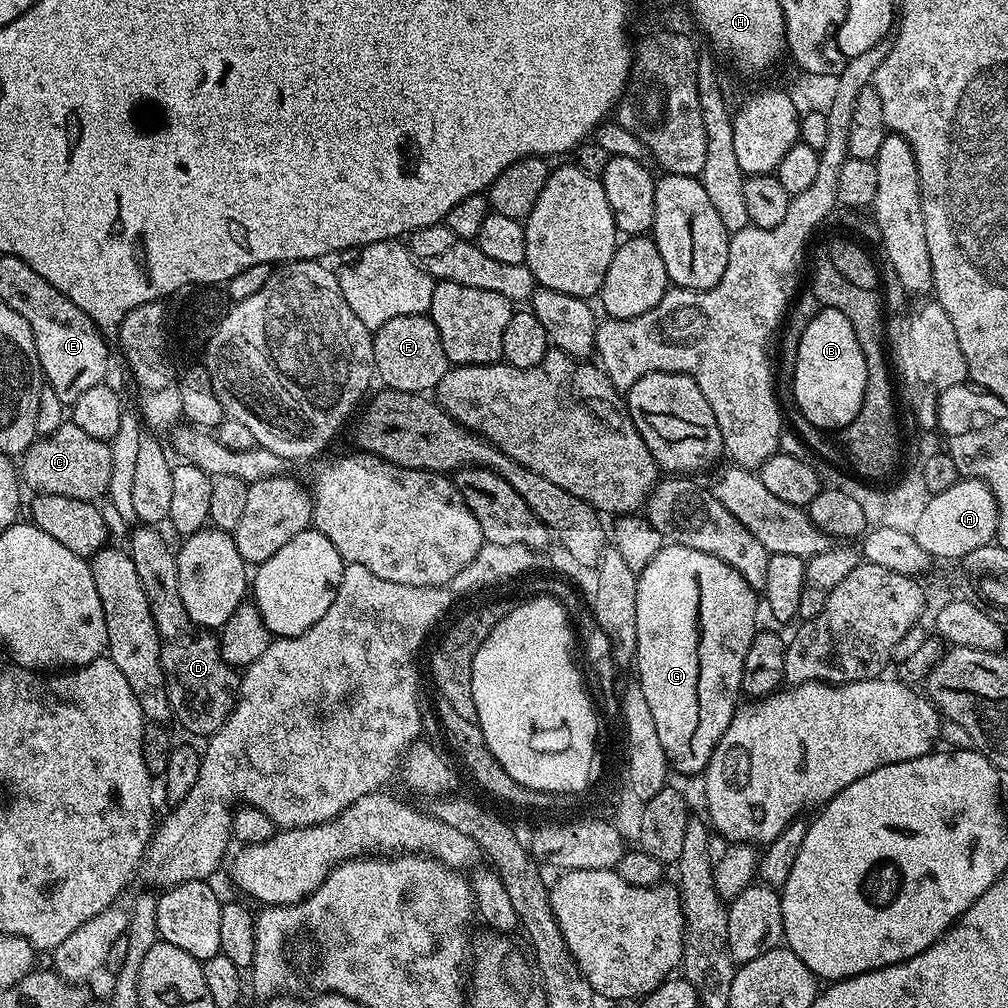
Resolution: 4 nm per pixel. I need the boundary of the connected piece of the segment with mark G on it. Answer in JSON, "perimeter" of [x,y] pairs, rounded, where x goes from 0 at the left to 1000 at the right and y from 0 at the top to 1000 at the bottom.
{"perimeter":[[[666,538],[660,539],[659,543],[655,545],[653,550],[649,550],[649,554],[645,554],[645,558],[639,564],[633,568],[631,573],[631,584],[633,585],[633,629],[631,630],[631,653],[629,656],[630,670],[637,681],[637,688],[641,688],[641,697],[645,699],[645,704],[649,707],[649,716],[653,723],[653,732],[657,735],[657,744],[661,744],[661,752],[668,767],[676,766],[679,770],[687,770],[697,767],[698,761],[704,756],[704,748],[708,748],[708,740],[712,740],[712,736],[716,732],[716,728],[720,728],[720,720],[724,720],[726,709],[730,707],[732,695],[736,690],[736,684],[734,678],[736,677],[736,665],[740,657],[740,645],[744,645],[744,637],[750,632],[752,620],[750,620],[750,595],[752,599],[751,588],[747,587],[745,581],[740,577],[740,573],[736,573],[736,569],[732,569],[732,565],[728,565],[724,562],[720,562],[720,558],[716,558],[712,554],[708,554],[708,550],[696,550],[696,546],[685,546],[685,542],[677,542],[676,540],[669,540]]]}

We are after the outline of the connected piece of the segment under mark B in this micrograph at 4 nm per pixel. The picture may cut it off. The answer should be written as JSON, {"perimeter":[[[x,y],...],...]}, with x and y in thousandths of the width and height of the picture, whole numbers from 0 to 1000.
{"perimeter":[[[814,306],[796,329],[788,363],[787,391],[792,407],[812,425],[832,427],[847,419],[859,391],[859,360],[847,323],[831,308]]]}

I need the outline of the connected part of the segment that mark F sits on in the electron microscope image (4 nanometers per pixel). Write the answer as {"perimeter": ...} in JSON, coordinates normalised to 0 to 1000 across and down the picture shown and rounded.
{"perimeter":[[[425,312],[387,315],[383,323],[369,330],[369,342],[372,376],[390,389],[428,390],[446,364],[442,347],[438,347],[438,335],[435,335],[435,323]]]}

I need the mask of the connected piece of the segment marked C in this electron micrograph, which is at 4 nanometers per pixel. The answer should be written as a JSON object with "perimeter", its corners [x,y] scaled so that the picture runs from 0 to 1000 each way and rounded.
{"perimeter":[[[64,419],[58,427],[54,427],[49,433],[41,433],[35,440],[29,442],[28,447],[23,449],[22,457],[18,464],[19,471],[23,479],[28,480],[36,490],[62,490],[65,494],[74,496],[98,497],[98,492],[102,493],[109,482],[109,470],[111,469],[111,442],[106,437],[89,435],[89,431],[77,427],[77,423],[70,419]]]}

